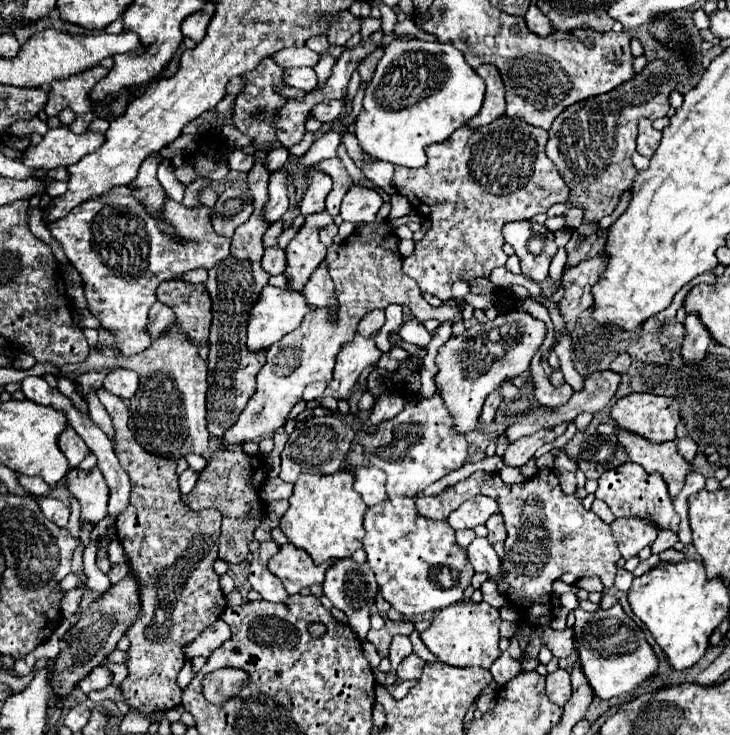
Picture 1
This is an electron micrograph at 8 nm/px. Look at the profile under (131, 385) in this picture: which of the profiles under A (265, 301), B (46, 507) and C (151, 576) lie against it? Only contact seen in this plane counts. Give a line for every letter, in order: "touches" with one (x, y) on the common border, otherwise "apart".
A: apart
B: apart
C: touches (113, 393)

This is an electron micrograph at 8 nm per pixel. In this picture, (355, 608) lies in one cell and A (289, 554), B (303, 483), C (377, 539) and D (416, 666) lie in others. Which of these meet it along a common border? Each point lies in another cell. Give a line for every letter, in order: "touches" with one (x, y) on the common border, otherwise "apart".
A: touches (326, 572)
B: touches (341, 558)
C: touches (374, 576)
D: apart

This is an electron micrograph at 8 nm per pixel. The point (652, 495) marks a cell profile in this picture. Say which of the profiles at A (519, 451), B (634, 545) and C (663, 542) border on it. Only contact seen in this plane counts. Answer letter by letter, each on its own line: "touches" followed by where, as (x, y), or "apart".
A: apart
B: touches (641, 516)
C: touches (669, 529)

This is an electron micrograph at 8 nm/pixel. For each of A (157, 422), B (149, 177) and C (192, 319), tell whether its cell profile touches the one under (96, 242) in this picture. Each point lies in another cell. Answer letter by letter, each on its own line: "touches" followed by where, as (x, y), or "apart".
A: touches (137, 353)
B: touches (143, 204)
C: touches (161, 283)

